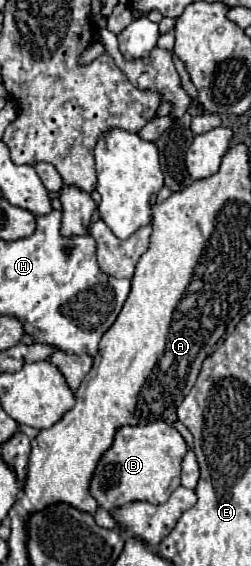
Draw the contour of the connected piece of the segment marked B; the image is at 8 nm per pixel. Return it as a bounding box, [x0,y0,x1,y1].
[90,421,188,511]

